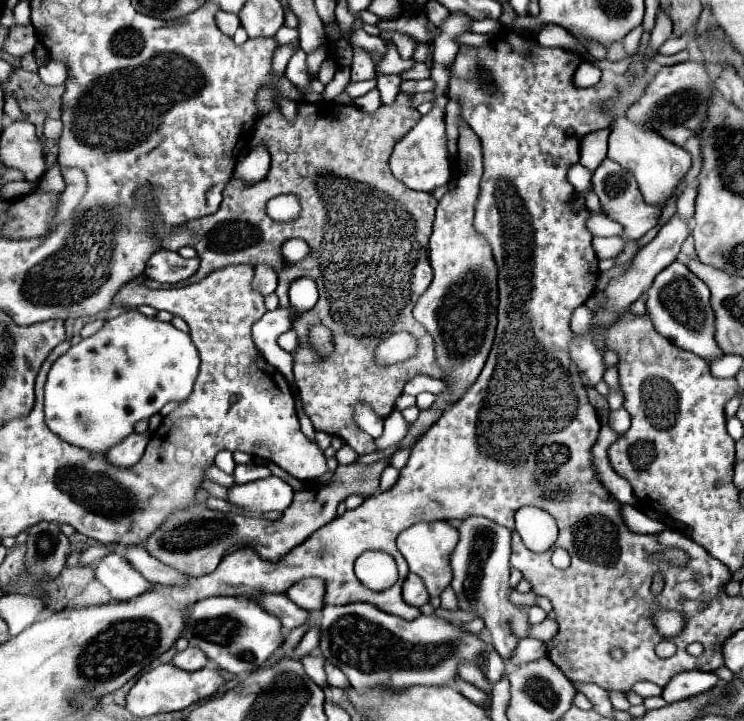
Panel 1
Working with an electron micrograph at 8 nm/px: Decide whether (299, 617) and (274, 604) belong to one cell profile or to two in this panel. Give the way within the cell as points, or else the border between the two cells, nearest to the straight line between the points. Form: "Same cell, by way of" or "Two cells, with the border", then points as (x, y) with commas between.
Same cell, by way of (287, 609)

